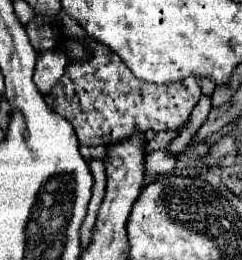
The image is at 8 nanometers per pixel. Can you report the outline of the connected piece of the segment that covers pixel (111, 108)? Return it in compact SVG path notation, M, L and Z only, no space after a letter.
M88 40L86 48L94 52L92 58L68 62L62 90L46 94L46 104L72 124L82 146L108 146L134 134L136 130L178 130L188 122L202 96L196 78L186 78L186 86L148 84L138 80L128 66L124 66L120 56L106 44Z

